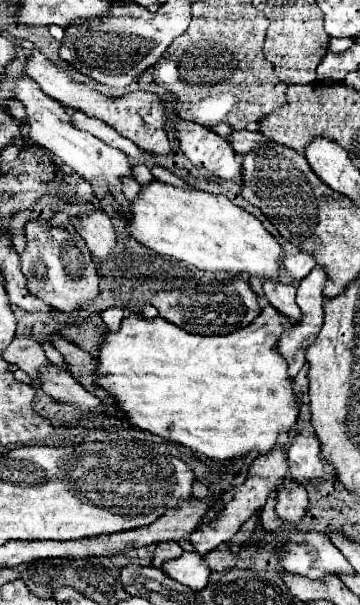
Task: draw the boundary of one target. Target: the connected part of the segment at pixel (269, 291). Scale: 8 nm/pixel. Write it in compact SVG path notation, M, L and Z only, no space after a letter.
M265 281L263 291L267 301L283 315L287 315L291 321L301 321L301 309L295 303L295 285L291 283L279 283L279 281Z

